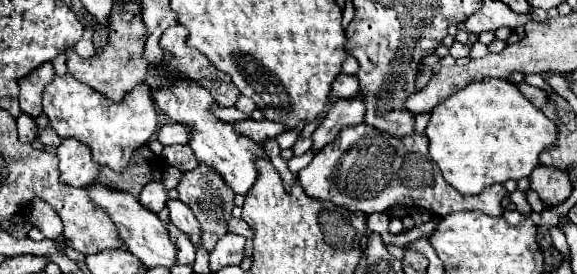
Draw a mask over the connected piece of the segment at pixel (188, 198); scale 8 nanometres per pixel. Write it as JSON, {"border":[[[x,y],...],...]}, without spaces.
{"border":[[[199,163],[193,171],[181,171],[181,181],[177,185],[177,191],[179,191],[179,199],[193,211],[193,215],[201,223],[201,229],[203,229],[201,245],[207,251],[213,251],[219,237],[223,237],[227,233],[227,223],[231,219],[231,209],[235,207],[233,189],[229,185],[225,185],[223,177],[215,169],[209,169],[209,165]]]}

